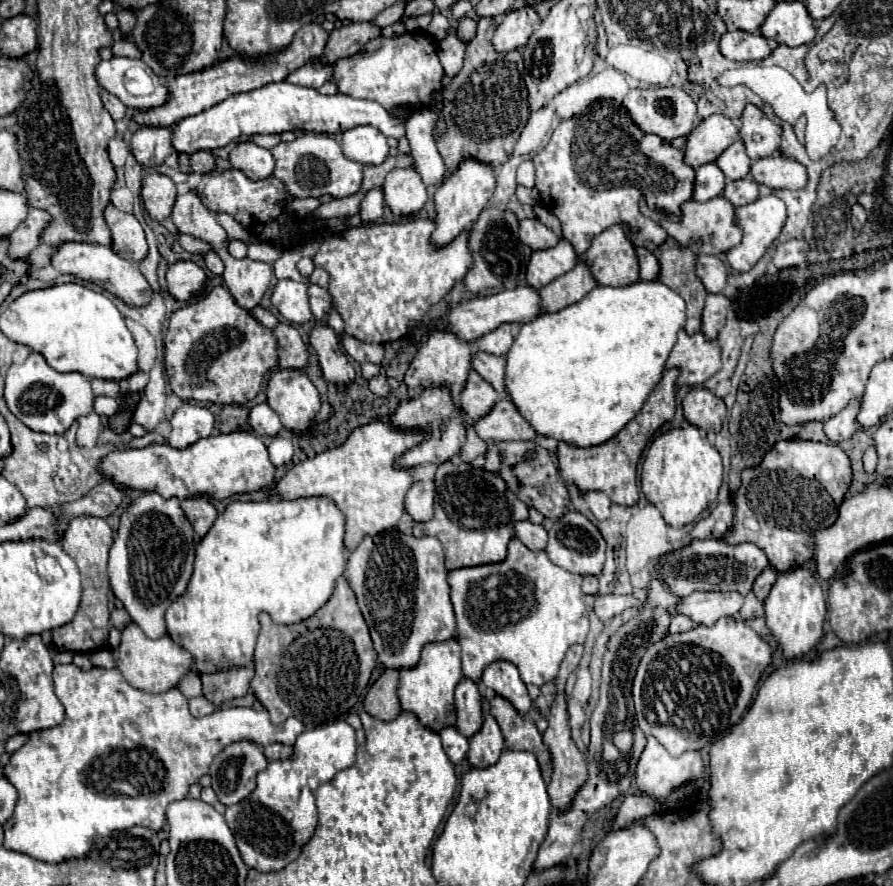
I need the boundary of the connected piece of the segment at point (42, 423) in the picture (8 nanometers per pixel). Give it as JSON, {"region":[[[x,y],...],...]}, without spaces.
{"region":[[[30,353],[20,365],[12,365],[6,375],[4,397],[8,409],[32,431],[40,433],[64,433],[78,417],[92,413],[94,393],[90,379],[82,373],[58,373],[40,353]]]}

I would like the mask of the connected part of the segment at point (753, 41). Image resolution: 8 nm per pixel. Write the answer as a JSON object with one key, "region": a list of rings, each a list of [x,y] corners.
{"region":[[[730,29],[722,35],[720,49],[732,61],[758,61],[772,53],[768,39],[762,33],[746,33],[738,29]]]}

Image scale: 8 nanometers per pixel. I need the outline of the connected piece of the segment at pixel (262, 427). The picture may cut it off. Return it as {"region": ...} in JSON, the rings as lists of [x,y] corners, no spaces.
{"region":[[[260,403],[260,405],[252,407],[248,421],[258,435],[276,437],[282,431],[282,423],[280,423],[278,415],[266,403]]]}

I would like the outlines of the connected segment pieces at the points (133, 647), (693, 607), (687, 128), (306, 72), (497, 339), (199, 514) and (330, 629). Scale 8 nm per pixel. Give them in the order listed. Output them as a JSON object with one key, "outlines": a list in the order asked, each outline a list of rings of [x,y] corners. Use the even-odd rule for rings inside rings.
{"outlines":[[[[132,621],[122,631],[122,641],[120,641],[120,647],[114,649],[114,657],[116,657],[116,667],[122,673],[122,677],[132,687],[138,687],[148,693],[162,693],[162,691],[170,691],[178,687],[180,679],[188,671],[192,671],[192,665],[194,665],[194,657],[190,655],[190,651],[186,651],[182,645],[176,645],[170,639],[170,635],[150,639]]],[[[694,591],[692,595],[682,597],[682,601],[676,607],[676,613],[686,615],[700,625],[712,627],[718,619],[736,615],[742,603],[744,603],[744,597],[738,595],[738,591],[728,591],[728,593]]],[[[650,87],[650,89],[630,89],[624,97],[624,107],[628,109],[634,123],[646,131],[654,133],[662,139],[676,139],[686,137],[694,129],[696,119],[696,103],[694,99],[680,87]]],[[[312,59],[306,65],[302,65],[300,69],[288,73],[284,81],[294,83],[294,85],[302,85],[302,87],[320,89],[328,79],[332,79],[332,71],[334,71],[334,65],[322,63],[320,59]]],[[[504,323],[498,329],[494,329],[492,333],[486,333],[484,337],[480,337],[476,341],[476,345],[480,351],[486,351],[490,355],[506,355],[512,347],[512,341],[514,341],[512,325]]],[[[184,499],[184,501],[180,501],[180,507],[186,513],[186,517],[192,523],[198,537],[204,537],[208,533],[208,529],[212,527],[212,523],[216,521],[216,515],[218,515],[214,505],[208,503],[206,499]]],[[[340,577],[330,601],[302,623],[276,625],[268,613],[258,619],[262,629],[256,643],[256,675],[250,681],[250,689],[270,713],[270,721],[284,723],[288,717],[296,717],[306,729],[312,729],[344,719],[360,701],[378,663],[366,621],[346,579]]]]}

